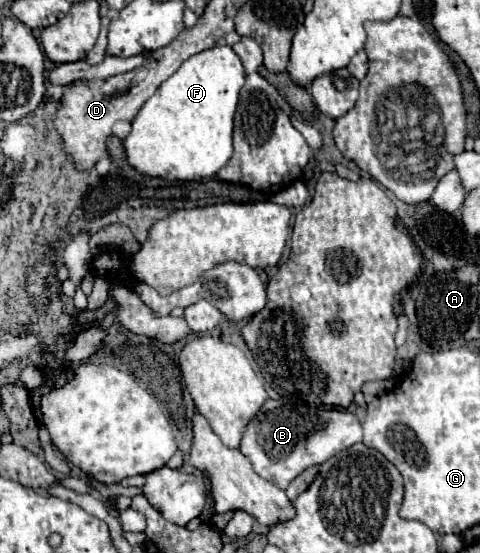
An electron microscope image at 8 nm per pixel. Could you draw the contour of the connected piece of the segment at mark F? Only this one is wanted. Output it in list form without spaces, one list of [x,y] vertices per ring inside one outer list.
[[[216,45],[186,59],[148,99],[124,139],[126,159],[142,175],[192,181],[216,175],[232,157],[232,117],[246,73],[228,45]]]

